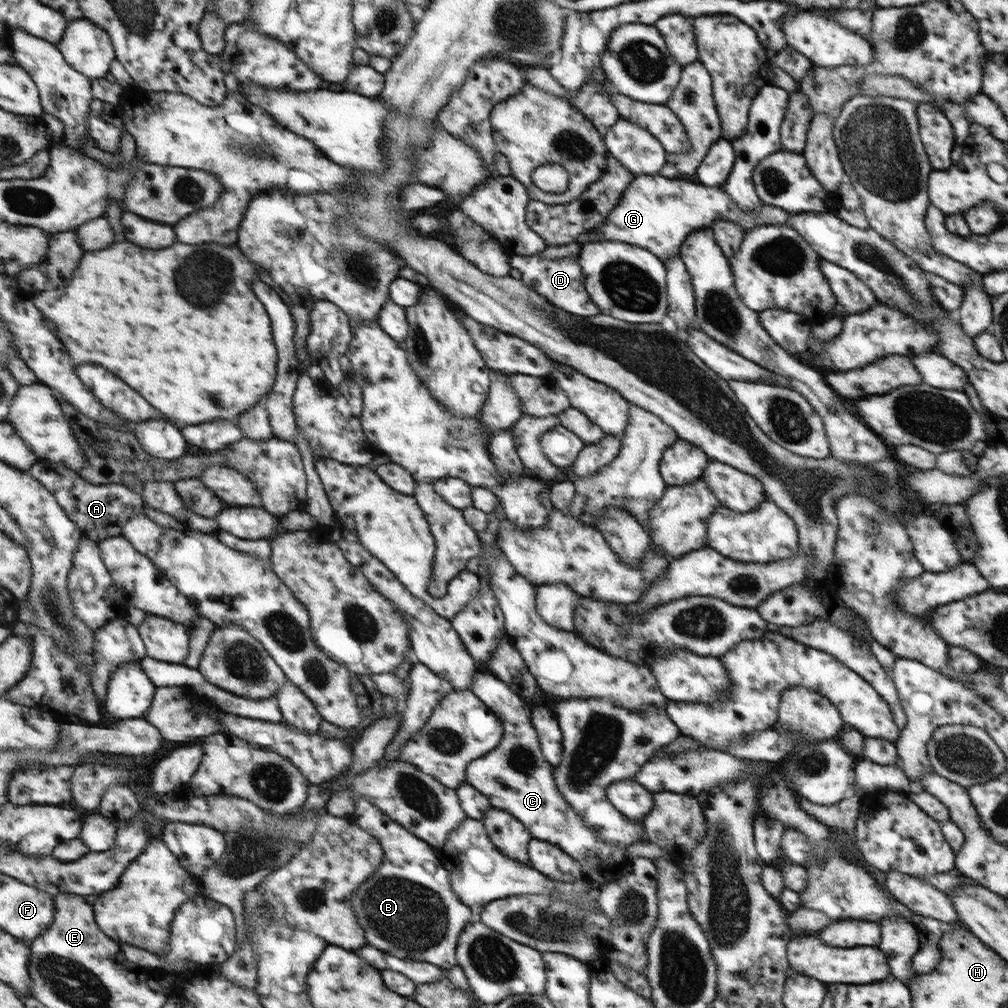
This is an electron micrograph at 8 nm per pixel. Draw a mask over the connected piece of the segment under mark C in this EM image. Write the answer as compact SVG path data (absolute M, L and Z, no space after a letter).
M479 667L472 676L468 689L482 699L490 710L495 710L499 718L503 718L503 746L499 746L499 750L490 750L491 754L475 758L471 766L466 766L466 783L482 793L493 809L505 810L514 815L533 838L550 842L566 851L579 863L585 879L597 882L600 888L620 883L633 867L625 857L624 847L603 842L582 823L582 819L562 797L554 782L553 766L542 754L537 731L519 696L495 675Z

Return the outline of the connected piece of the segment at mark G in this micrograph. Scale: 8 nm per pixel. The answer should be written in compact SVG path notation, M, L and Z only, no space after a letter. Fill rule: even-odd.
M658 174L634 175L627 189L621 194L619 202L609 212L604 224L589 230L590 236L586 236L584 244L595 241L631 243L651 251L651 254L666 262L668 258L678 256L683 242L692 233L702 228L711 229L714 222L720 218L734 222L744 232L754 226L785 225L790 216L790 213L779 207L763 203L753 210L744 211L729 195L719 190L719 187L705 187L693 181L669 179Z

